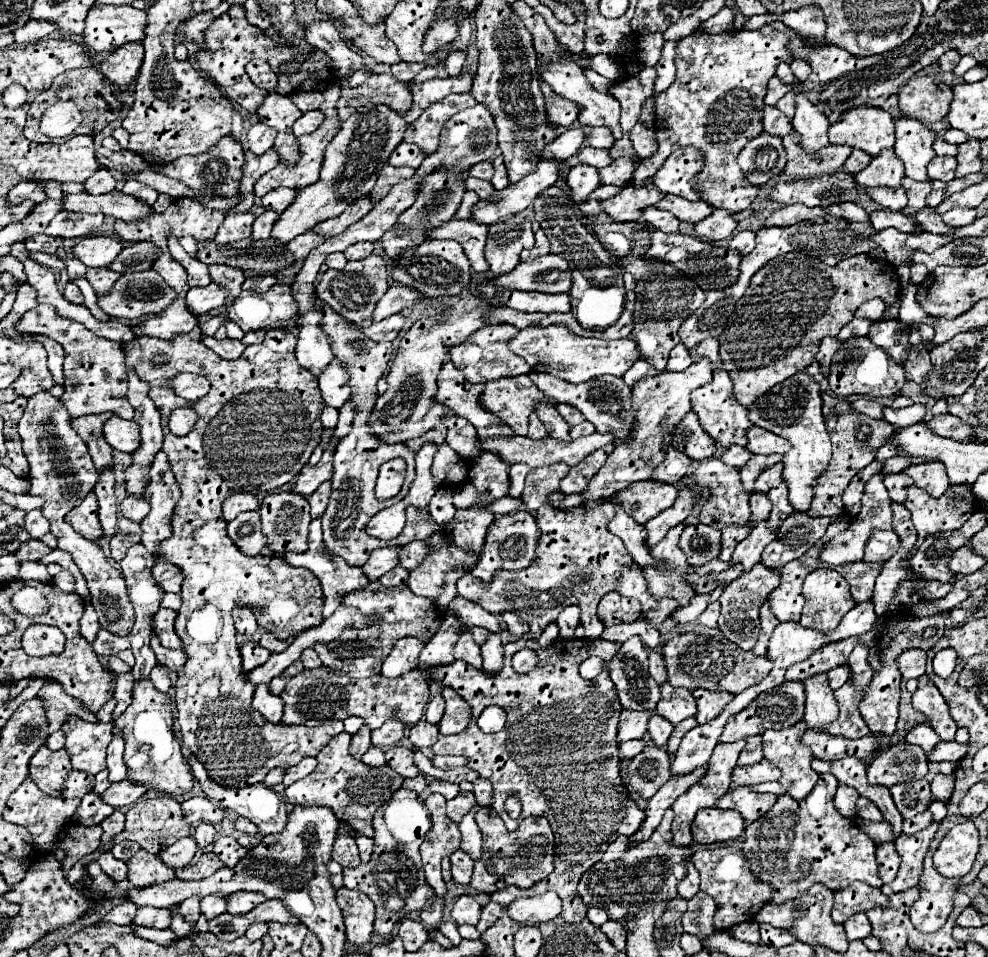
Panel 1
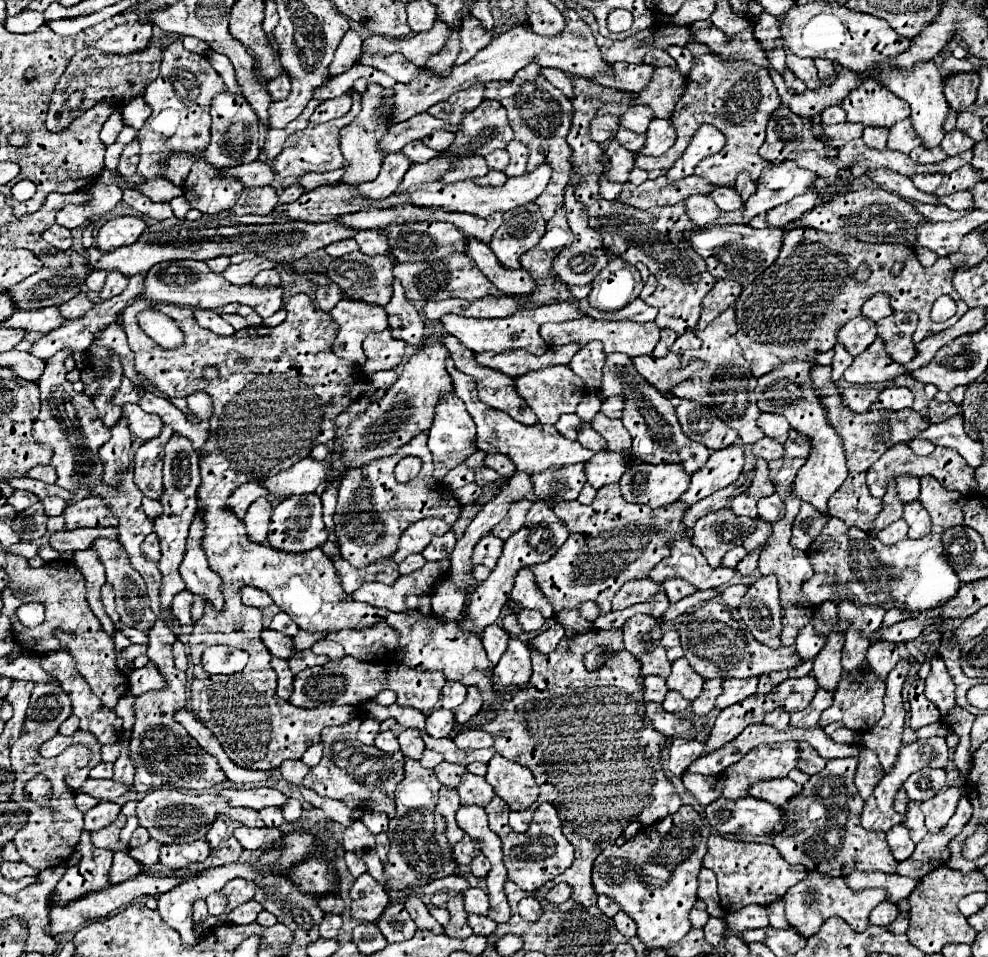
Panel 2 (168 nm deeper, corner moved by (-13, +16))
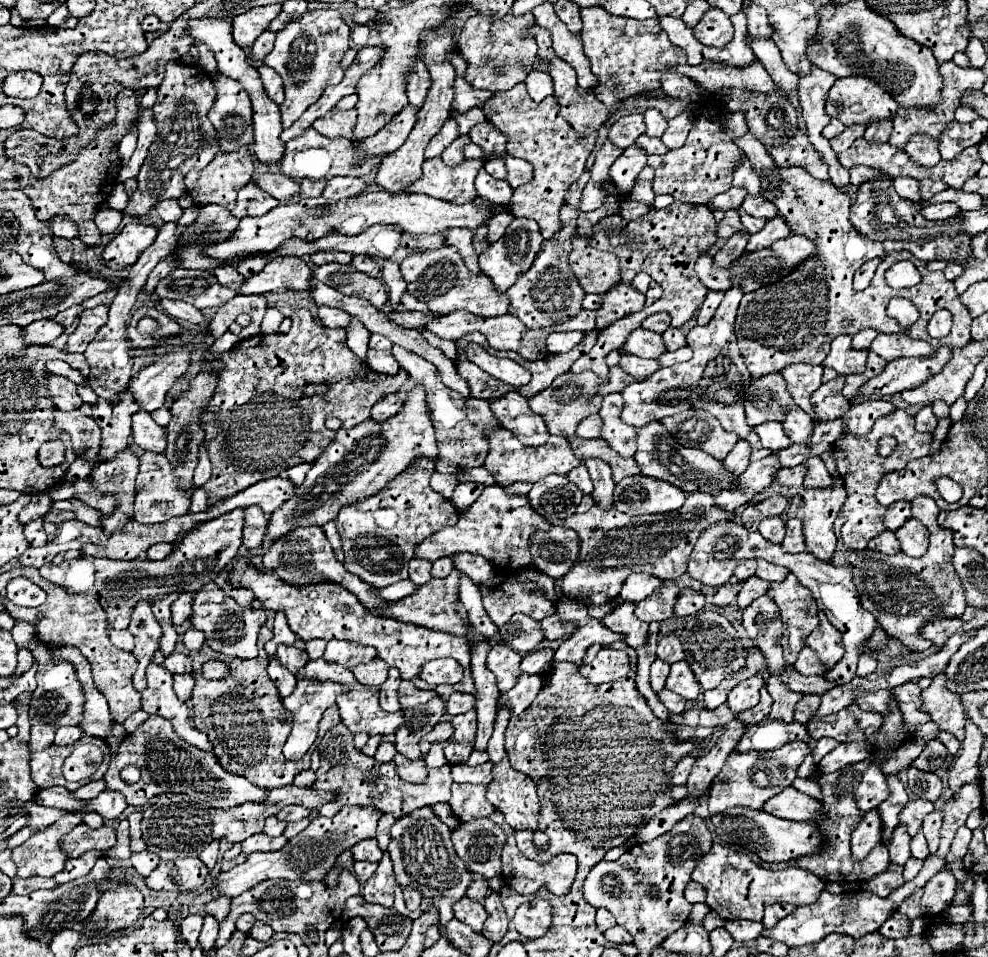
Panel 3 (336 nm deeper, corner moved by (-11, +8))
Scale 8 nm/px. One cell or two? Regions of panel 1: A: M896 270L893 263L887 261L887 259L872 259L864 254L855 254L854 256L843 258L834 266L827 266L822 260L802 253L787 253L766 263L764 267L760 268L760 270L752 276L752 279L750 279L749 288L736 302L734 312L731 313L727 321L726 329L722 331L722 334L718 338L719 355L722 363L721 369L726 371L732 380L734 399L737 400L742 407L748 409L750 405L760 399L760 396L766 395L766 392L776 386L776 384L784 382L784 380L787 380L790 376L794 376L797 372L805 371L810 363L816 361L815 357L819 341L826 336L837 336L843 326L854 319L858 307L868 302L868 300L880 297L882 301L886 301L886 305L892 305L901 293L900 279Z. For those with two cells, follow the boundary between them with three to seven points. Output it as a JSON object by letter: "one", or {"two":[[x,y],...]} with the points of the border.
{"A":"one"}

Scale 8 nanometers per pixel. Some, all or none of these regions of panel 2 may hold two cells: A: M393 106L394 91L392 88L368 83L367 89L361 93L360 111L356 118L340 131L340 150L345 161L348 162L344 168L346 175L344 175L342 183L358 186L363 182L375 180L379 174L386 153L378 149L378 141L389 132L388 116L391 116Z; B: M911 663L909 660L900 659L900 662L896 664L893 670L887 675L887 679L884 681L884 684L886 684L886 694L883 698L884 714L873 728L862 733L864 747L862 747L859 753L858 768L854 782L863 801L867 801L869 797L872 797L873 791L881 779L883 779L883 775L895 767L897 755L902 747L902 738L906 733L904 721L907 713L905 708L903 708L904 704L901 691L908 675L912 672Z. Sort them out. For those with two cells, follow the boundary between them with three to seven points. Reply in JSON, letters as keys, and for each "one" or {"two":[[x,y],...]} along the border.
{"A":"one","B":{"two":[[864,747],[870,748],[876,753],[880,765],[886,772]]}}

